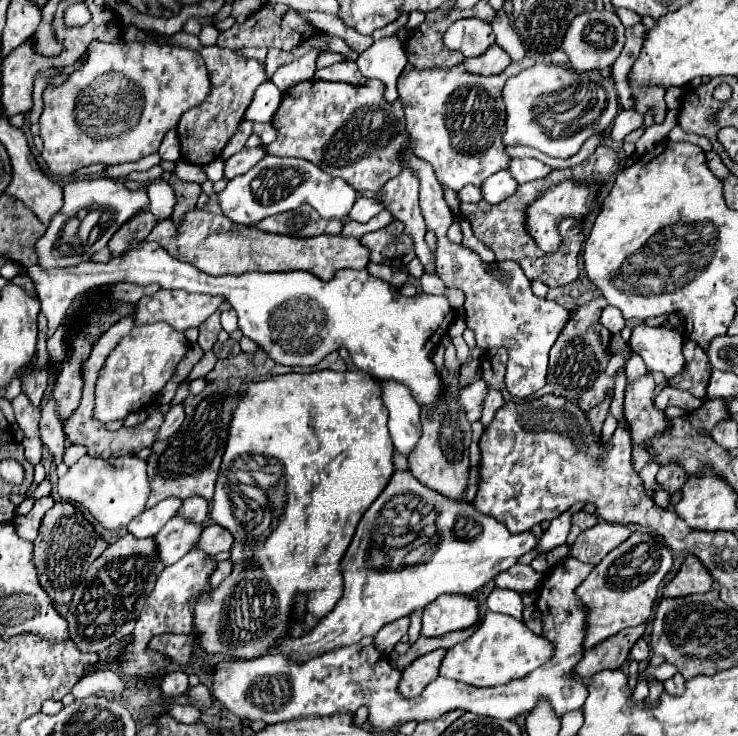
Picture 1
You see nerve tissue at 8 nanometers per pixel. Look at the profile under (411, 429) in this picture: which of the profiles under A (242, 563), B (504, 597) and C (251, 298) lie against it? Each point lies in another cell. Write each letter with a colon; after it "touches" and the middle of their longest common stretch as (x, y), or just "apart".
A: touches (387, 417)
B: apart
C: touches (408, 389)

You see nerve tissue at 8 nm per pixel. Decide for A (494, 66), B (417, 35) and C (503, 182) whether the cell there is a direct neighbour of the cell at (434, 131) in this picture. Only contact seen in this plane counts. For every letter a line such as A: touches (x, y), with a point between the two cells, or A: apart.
A: touches (483, 74)
B: touches (437, 67)
C: touches (493, 174)

